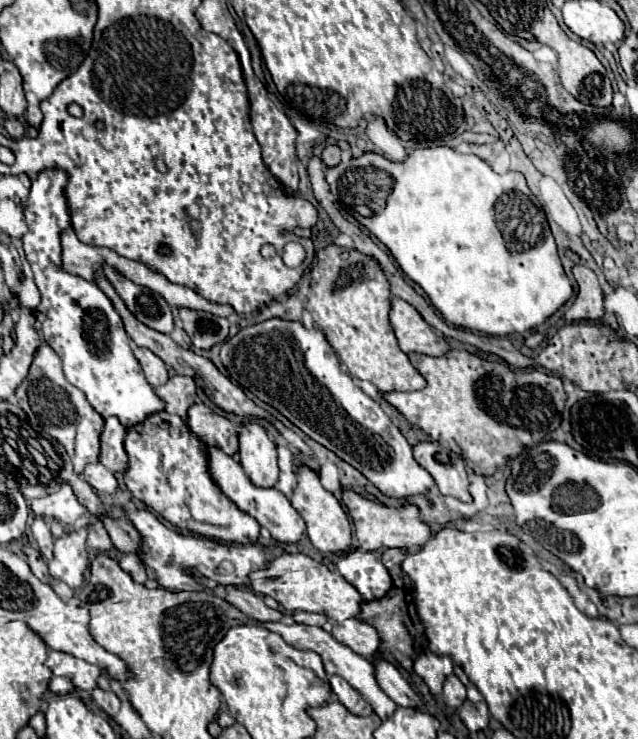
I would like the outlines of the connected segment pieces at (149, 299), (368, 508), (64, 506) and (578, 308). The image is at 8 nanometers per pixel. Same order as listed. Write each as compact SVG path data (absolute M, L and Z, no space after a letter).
M104 265L102 273L114 285L118 295L124 299L126 307L134 313L134 317L138 321L142 321L144 325L148 325L150 329L156 329L160 333L172 333L172 327L174 327L172 309L164 301L162 295L158 295L142 285L136 285L134 281L126 279L122 273L118 273L110 265Z
M350 489L344 491L342 501L348 507L348 513L356 527L358 543L364 551L376 551L376 549L388 549L388 547L402 547L402 549L422 547L432 537L428 523L422 521L420 517L420 509L412 503L406 503L402 507L388 507L384 503L366 499Z
M62 485L56 493L34 499L32 511L36 517L54 517L62 525L72 525L84 513L84 507L76 501L70 485Z
M574 265L574 279L578 283L578 295L572 307L566 311L566 321L596 321L604 315L602 309L602 289L598 285L596 273L584 265Z

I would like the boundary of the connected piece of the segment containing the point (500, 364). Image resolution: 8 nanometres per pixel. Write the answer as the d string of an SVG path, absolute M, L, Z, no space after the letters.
M452 349L442 357L410 353L410 363L426 377L428 385L414 393L384 393L384 399L394 405L410 423L424 429L432 439L446 441L450 449L462 453L468 471L478 475L492 475L498 465L506 467L510 455L520 455L522 449L534 447L560 427L566 405L566 391L558 375L540 369L514 369L506 361L488 361L468 351Z

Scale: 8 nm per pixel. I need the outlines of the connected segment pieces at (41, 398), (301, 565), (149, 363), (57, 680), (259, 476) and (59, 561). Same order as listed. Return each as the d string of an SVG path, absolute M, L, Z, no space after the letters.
M44 343L36 349L30 371L16 389L16 401L32 421L36 421L50 437L68 449L76 473L82 473L88 463L98 461L104 419L94 411L94 407L90 407L86 395L64 377L62 361L50 345Z
M284 553L268 561L264 569L252 571L248 577L254 593L270 595L288 611L324 613L328 615L328 619L334 619L334 621L344 621L360 613L360 601L362 601L360 593L342 575L330 571L326 565L302 553Z
M134 345L132 349L134 349L134 355L136 355L138 363L140 363L142 369L144 369L144 375L146 375L148 383L150 383L152 387L158 387L158 385L166 383L168 371L166 371L164 361L162 361L160 357L156 357L150 349L144 349L144 347L138 347L138 345Z
M52 677L48 689L50 689L52 693L60 693L60 695L64 695L64 693L72 692L74 687L72 687L70 679L66 679L66 677Z
M254 421L240 427L240 465L250 481L258 487L274 487L278 479L276 445L268 439L266 429Z
M84 525L80 531L66 533L54 545L54 559L48 563L50 575L54 579L64 579L66 585L72 589L80 587L84 569L88 565L88 551L86 551L86 531Z

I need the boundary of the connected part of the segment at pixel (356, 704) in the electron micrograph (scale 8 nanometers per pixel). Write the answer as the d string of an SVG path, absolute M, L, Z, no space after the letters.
M332 675L330 677L330 687L332 687L334 695L340 699L340 703L344 703L352 713L372 715L372 705L368 701L364 701L362 695L346 683L346 679L342 679L340 675Z

